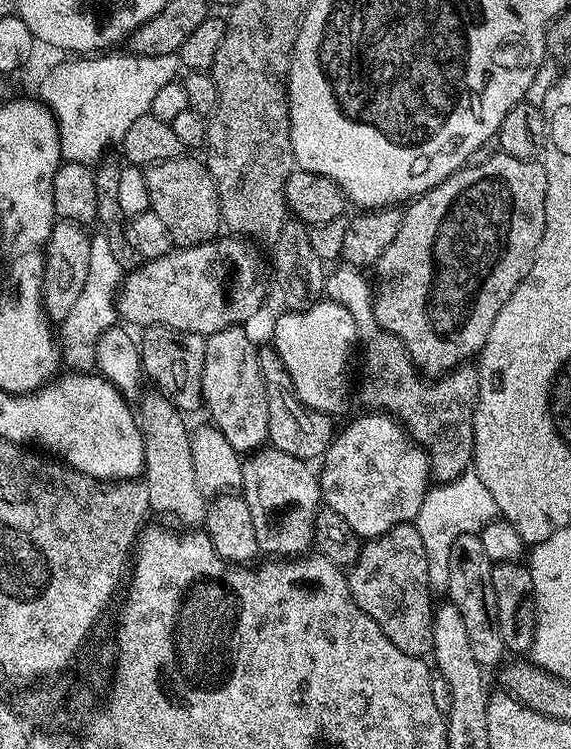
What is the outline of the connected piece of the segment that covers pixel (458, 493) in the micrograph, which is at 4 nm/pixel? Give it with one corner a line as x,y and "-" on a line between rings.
474,470
464,472
458,478
443,481
429,489
424,496
422,507
414,521
418,536
425,547
428,587
434,592
442,592
449,584
450,547
463,533
480,533
497,517
496,503
490,490
482,485

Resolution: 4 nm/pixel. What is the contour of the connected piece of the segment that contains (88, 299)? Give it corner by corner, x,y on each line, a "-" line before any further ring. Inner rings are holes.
102,234
91,237
90,246
90,271
86,274
86,286
82,286
82,294
78,294
78,302
70,309
70,314
59,321
58,336
62,341
62,356
69,369
80,374
88,374
93,371
94,357
96,355
96,343
106,330
110,330
118,320
116,311
116,298
122,283
122,273
118,262
114,262
114,253
106,238

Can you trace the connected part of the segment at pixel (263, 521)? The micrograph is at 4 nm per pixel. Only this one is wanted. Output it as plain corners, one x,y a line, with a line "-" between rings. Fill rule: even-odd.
264,446
254,451
243,461
242,482
240,488
246,506
250,510
250,518
254,522
254,534
260,543
261,553
273,552
271,555
276,558
299,558
313,547
312,527
314,518
322,507
320,495
320,481
317,473
312,472
305,461
284,454
271,446

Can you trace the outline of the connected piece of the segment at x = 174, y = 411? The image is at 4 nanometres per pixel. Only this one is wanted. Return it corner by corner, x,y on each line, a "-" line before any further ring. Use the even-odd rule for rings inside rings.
155,390
145,391
139,397
138,423
144,439
144,471
142,483
148,487
148,507
153,513
165,516
173,525
184,530
192,530
203,525
204,515
208,512
209,501
198,490
198,482
194,482
194,464
190,462
190,428
184,425
185,417
180,409
175,408
164,395

